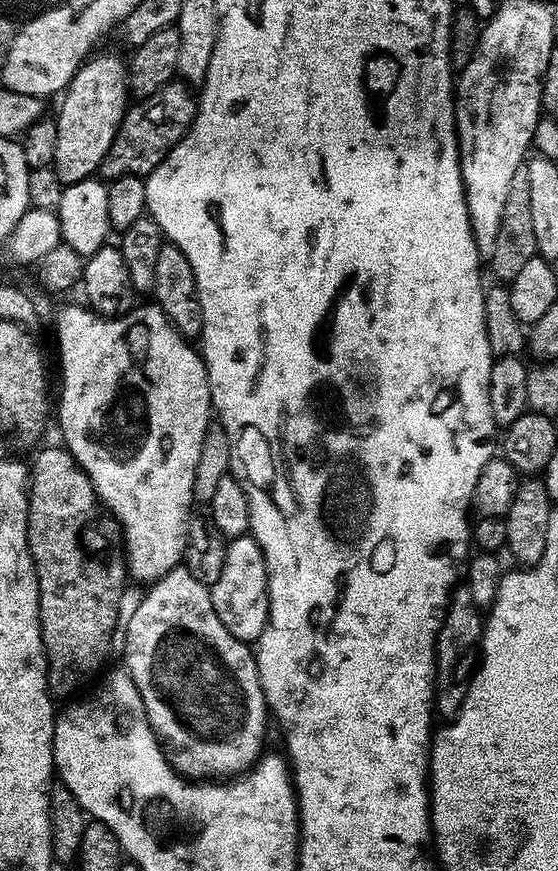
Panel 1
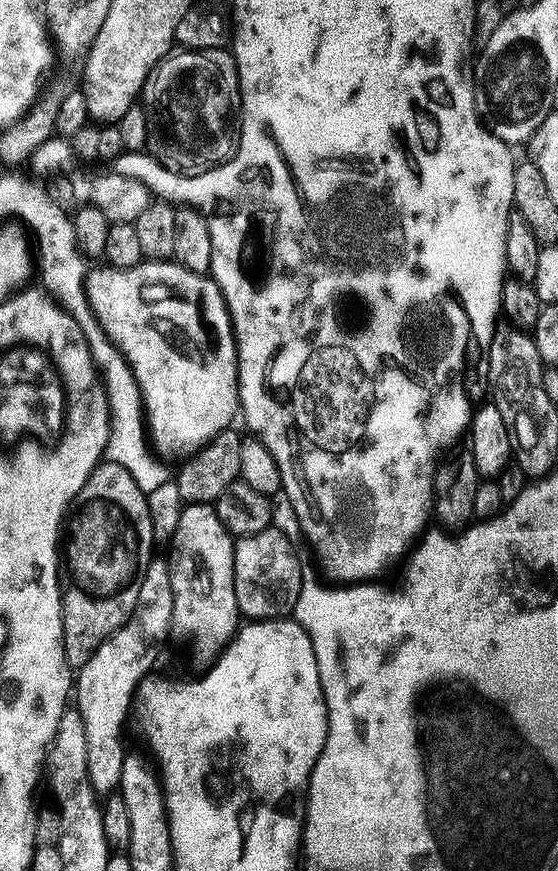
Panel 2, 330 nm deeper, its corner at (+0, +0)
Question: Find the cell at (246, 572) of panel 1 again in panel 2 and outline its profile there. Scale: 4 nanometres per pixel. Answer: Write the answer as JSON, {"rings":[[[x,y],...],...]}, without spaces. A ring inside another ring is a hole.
{"rings":[[[269,526],[253,536],[241,536],[235,541],[234,594],[241,617],[249,621],[278,620],[295,613],[300,588],[306,576],[300,573],[300,560],[284,532]]]}

